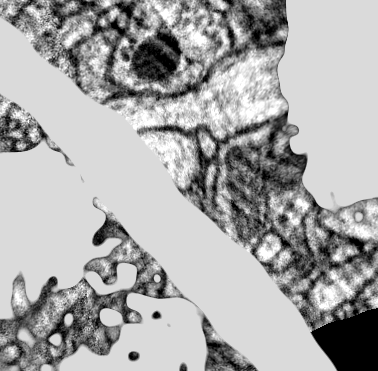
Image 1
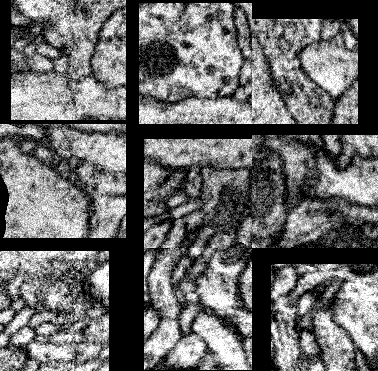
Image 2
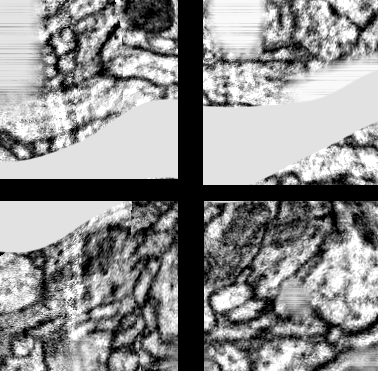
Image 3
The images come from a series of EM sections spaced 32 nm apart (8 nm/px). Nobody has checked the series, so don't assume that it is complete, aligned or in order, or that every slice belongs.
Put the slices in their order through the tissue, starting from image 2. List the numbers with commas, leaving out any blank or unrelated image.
2, 3, 1

